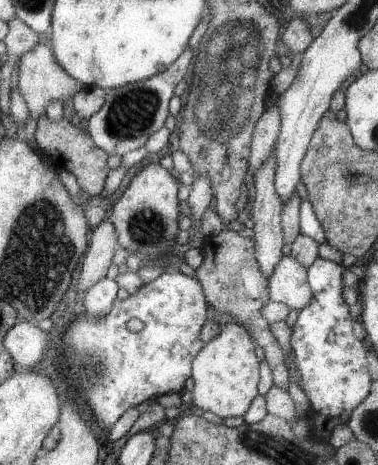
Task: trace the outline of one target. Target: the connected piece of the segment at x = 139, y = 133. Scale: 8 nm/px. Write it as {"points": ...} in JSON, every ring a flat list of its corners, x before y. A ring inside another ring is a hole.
{"points":[[185,46,185,50,159,74,108,90,101,108,87,119,86,130,93,144,105,154,120,157,143,146,153,132,164,126,165,119,169,116,167,103,174,94,175,85,184,77,188,77,193,55,191,48]]}

